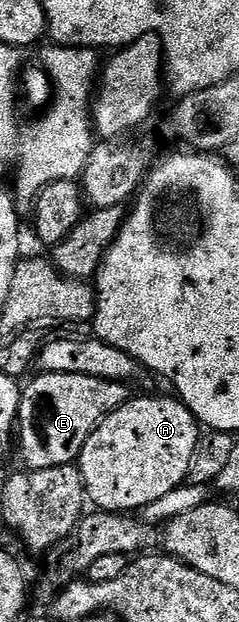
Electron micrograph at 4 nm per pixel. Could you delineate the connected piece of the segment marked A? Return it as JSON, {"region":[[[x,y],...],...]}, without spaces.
{"region":[[[132,396],[89,435],[77,468],[96,510],[122,514],[138,511],[188,480],[201,426],[182,401],[171,397]]]}

